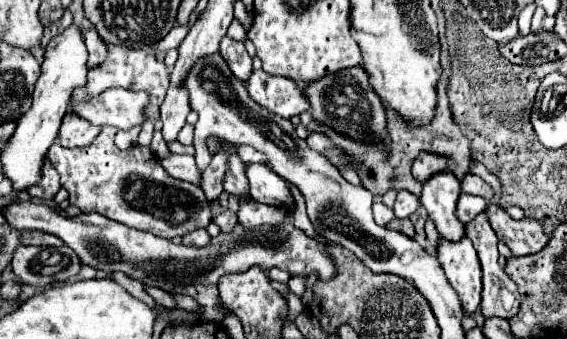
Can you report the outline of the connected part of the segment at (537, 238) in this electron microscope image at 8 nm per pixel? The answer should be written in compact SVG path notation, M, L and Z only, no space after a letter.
M495 205L487 207L487 215L495 235L511 249L513 257L539 253L549 241L549 237L543 231L543 225L535 219L525 217L521 221L515 221L501 207Z

